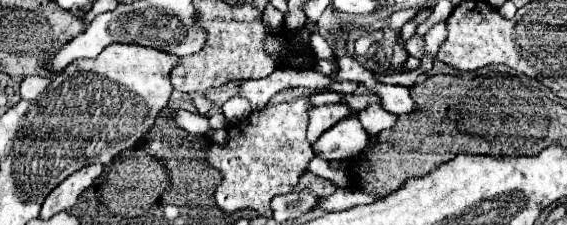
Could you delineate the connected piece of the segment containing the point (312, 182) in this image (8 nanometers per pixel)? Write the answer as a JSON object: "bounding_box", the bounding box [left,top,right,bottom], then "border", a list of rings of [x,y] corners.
{"bounding_box":[295,173,335,197],"border":[[[305,173],[305,177],[301,177],[301,181],[295,187],[295,191],[301,191],[301,189],[309,189],[319,197],[329,197],[331,193],[335,193],[335,185],[331,181],[321,179],[321,177],[313,175],[313,173]]]}

